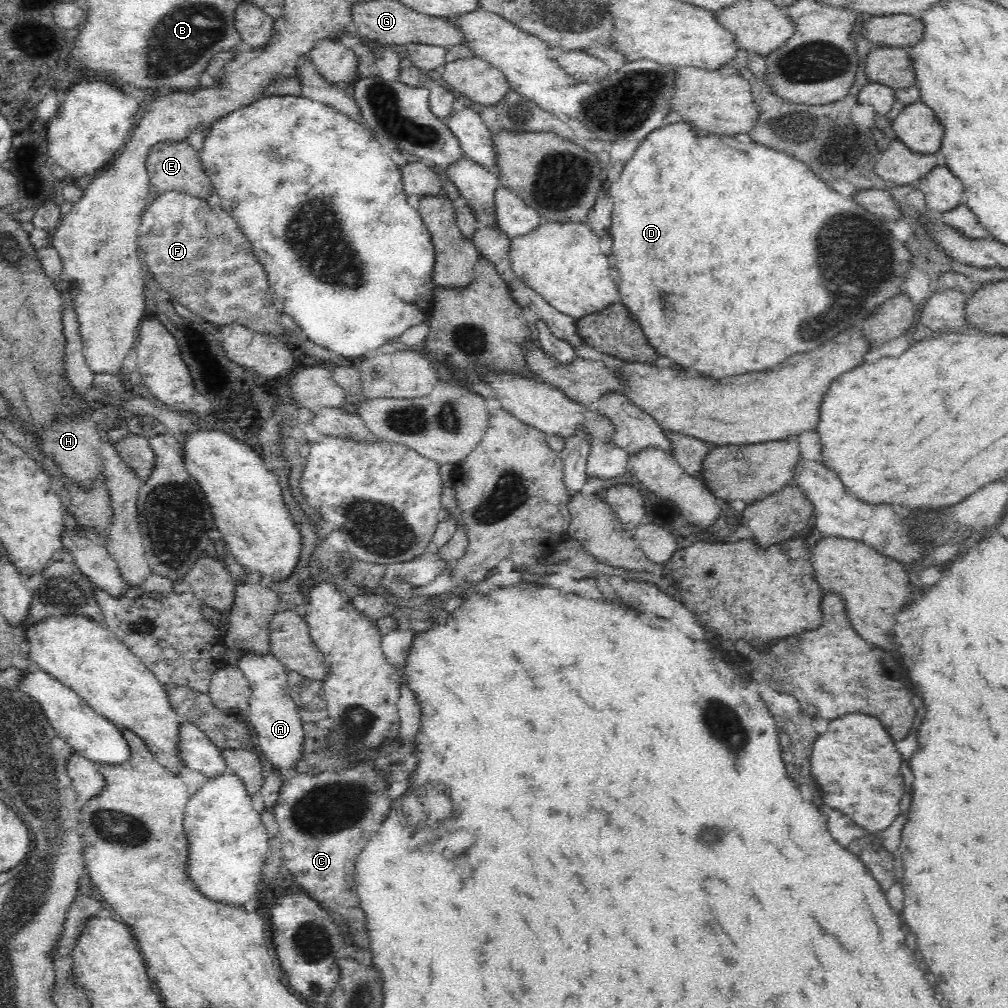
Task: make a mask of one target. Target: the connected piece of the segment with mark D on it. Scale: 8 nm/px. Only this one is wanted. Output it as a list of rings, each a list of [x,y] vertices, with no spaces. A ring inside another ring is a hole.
[[[678,122],[654,130],[652,134],[643,138],[642,146],[638,147],[623,168],[624,172],[619,175],[620,180],[611,184],[610,188],[610,198],[614,200],[610,228],[614,242],[612,256],[616,258],[616,270],[620,272],[618,288],[622,296],[621,303],[646,332],[646,338],[650,346],[656,350],[656,354],[668,356],[684,368],[692,366],[700,374],[710,376],[710,380],[716,381],[746,372],[765,371],[766,368],[772,368],[784,358],[788,358],[790,354],[818,349],[843,331],[851,327],[860,328],[860,324],[866,321],[870,314],[874,314],[878,304],[886,302],[888,298],[900,292],[906,279],[911,258],[906,242],[896,239],[883,224],[884,221],[832,191],[829,183],[819,179],[808,165],[782,151],[770,150],[764,145],[758,146],[754,141],[743,143],[728,135],[721,137],[712,133],[698,134],[694,129],[690,129],[686,122]]]

